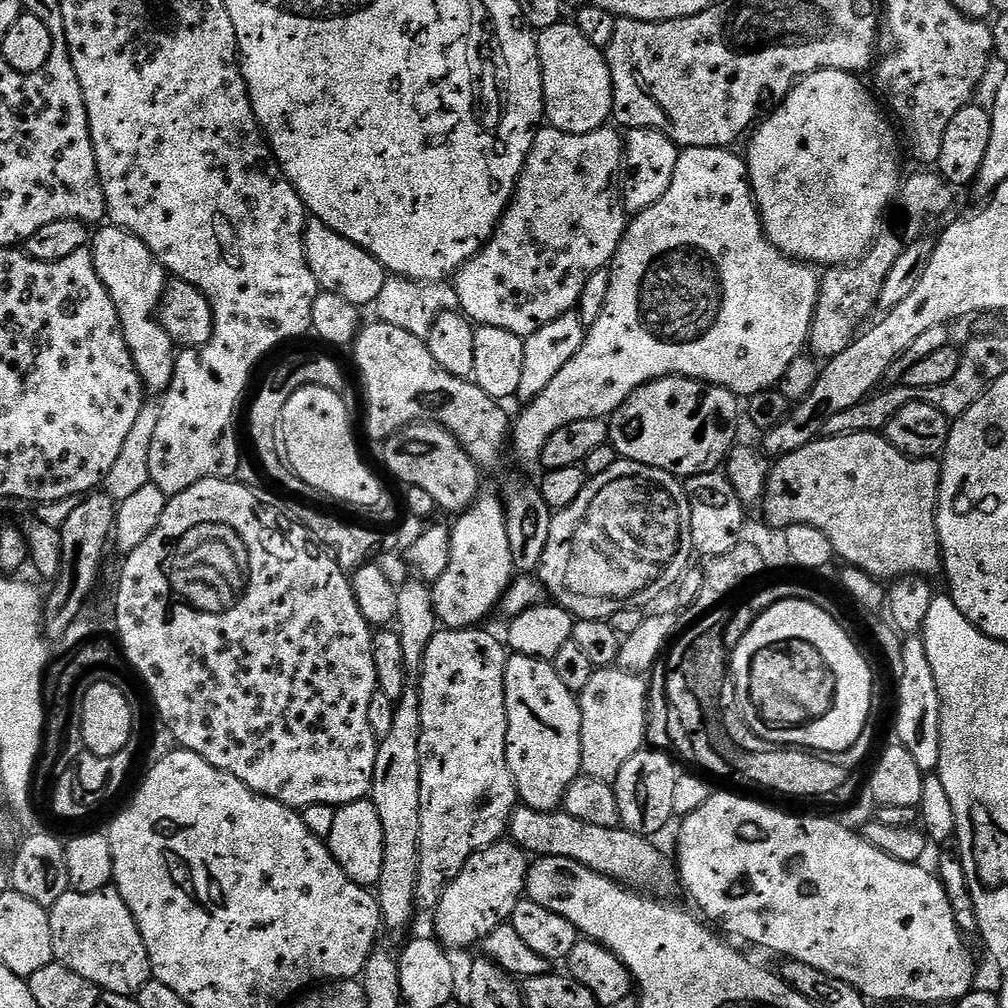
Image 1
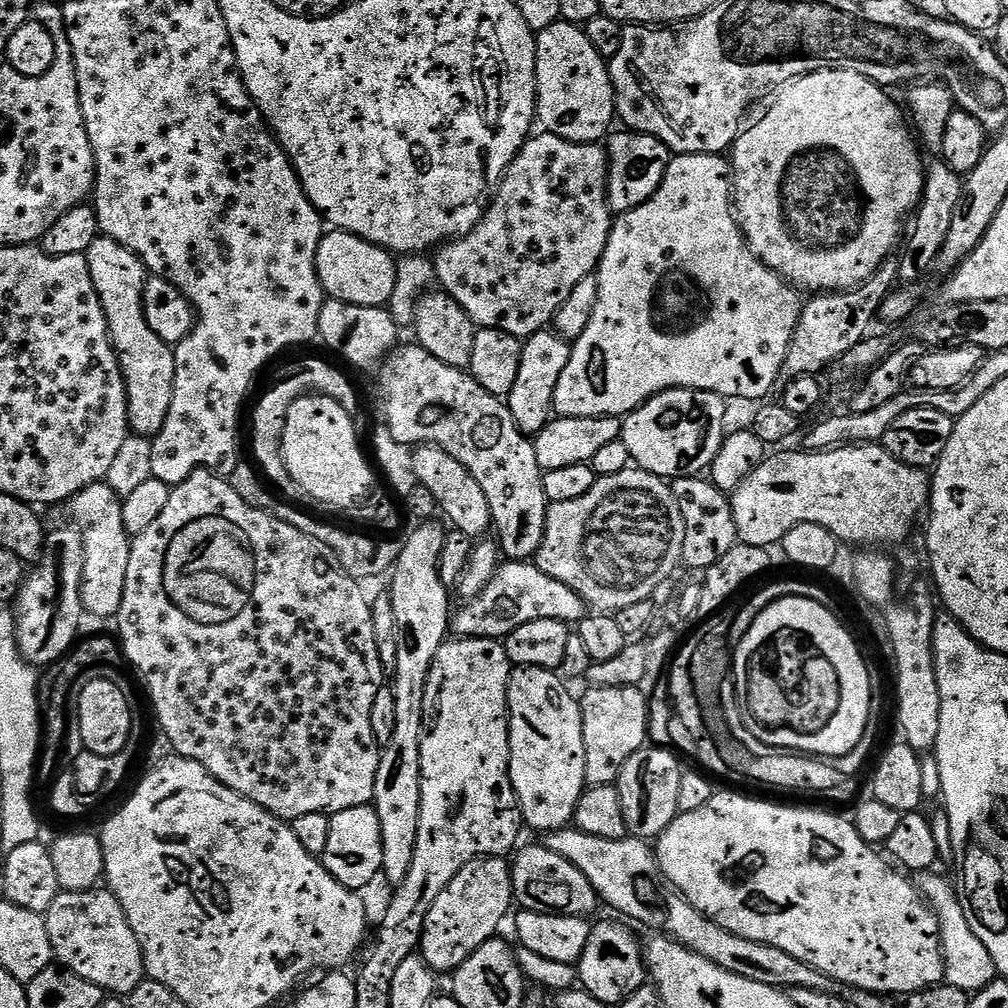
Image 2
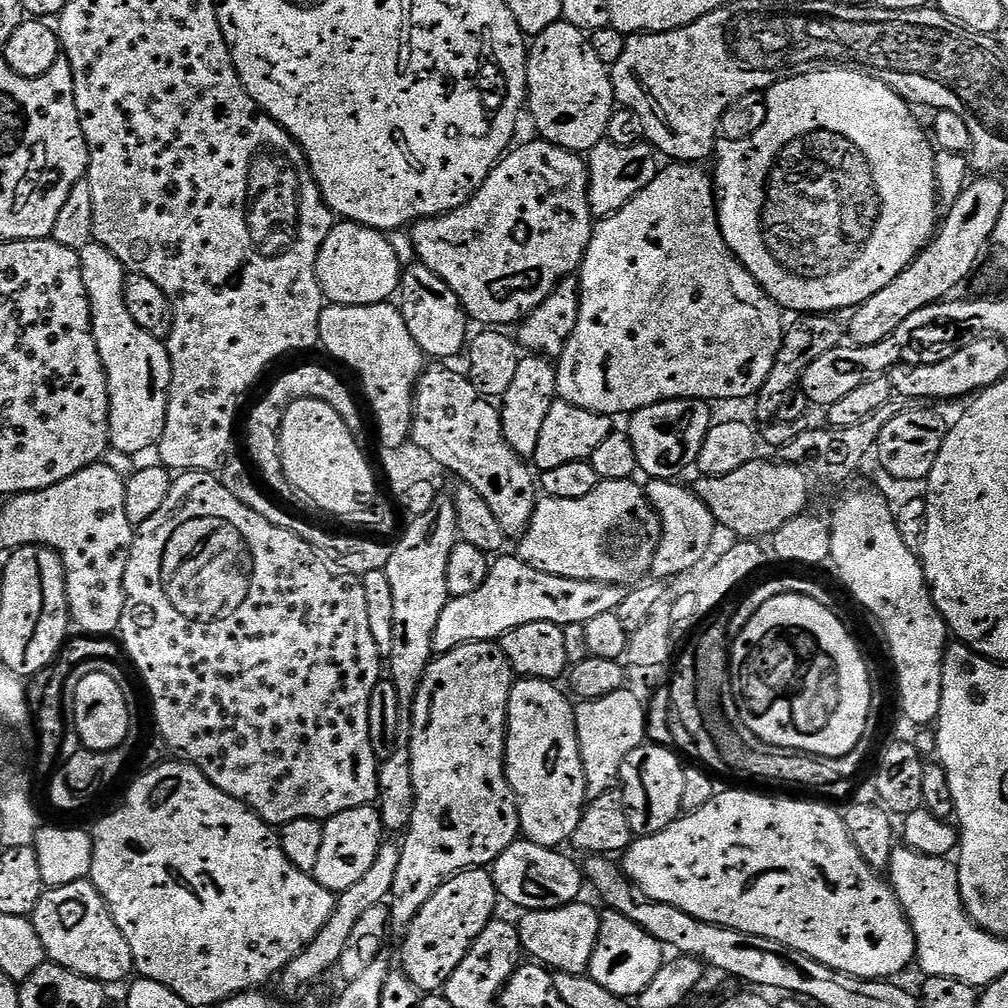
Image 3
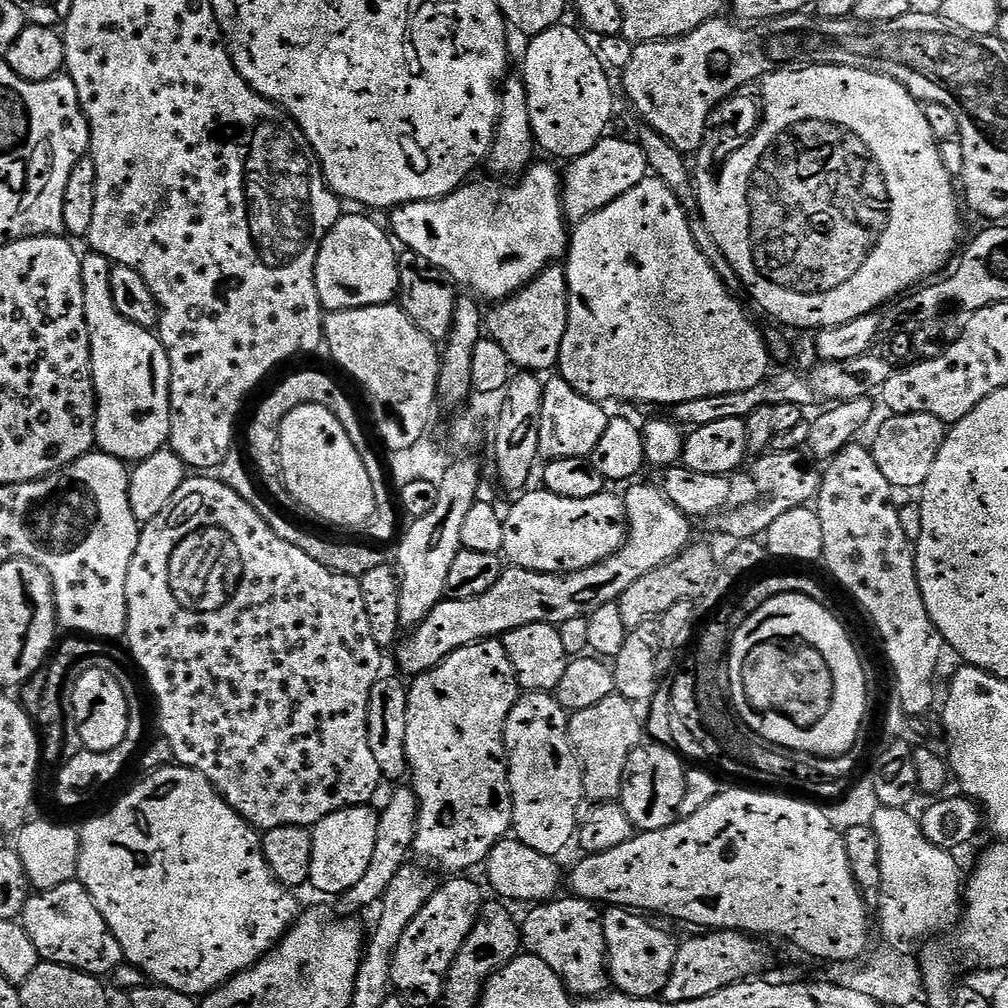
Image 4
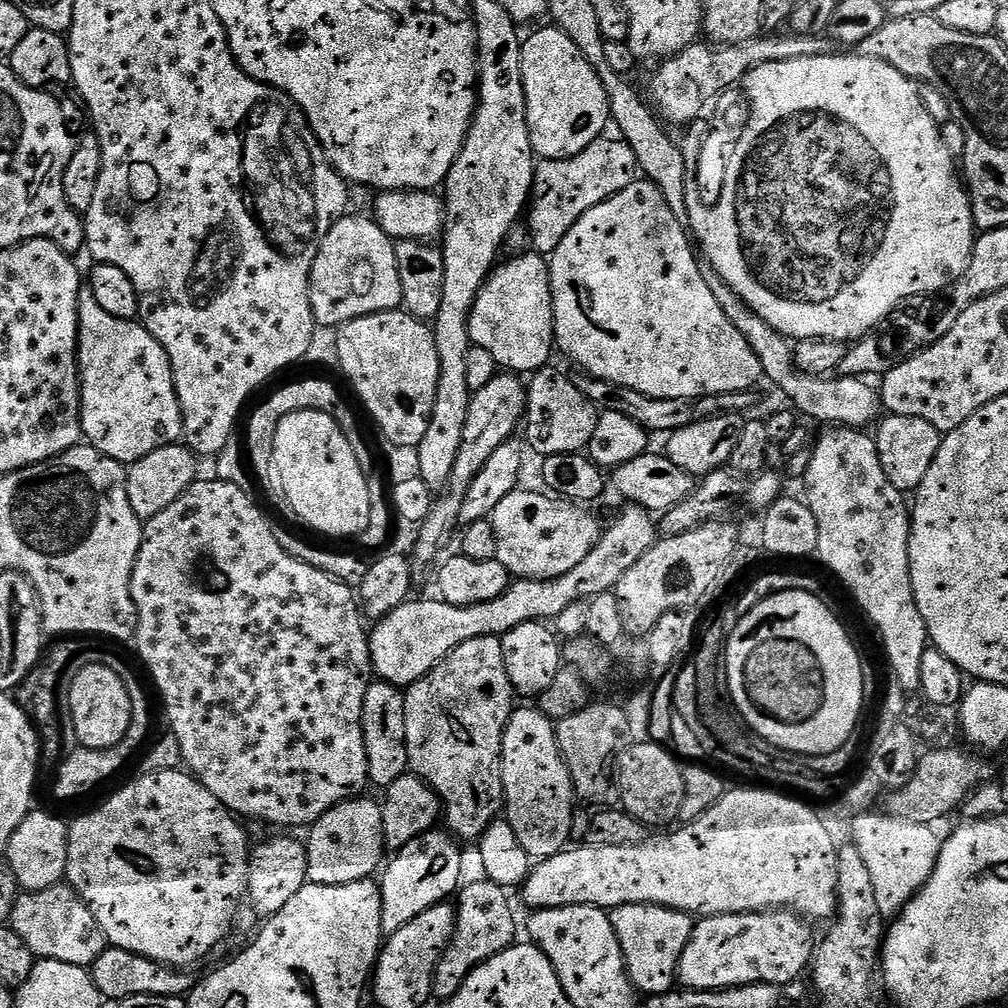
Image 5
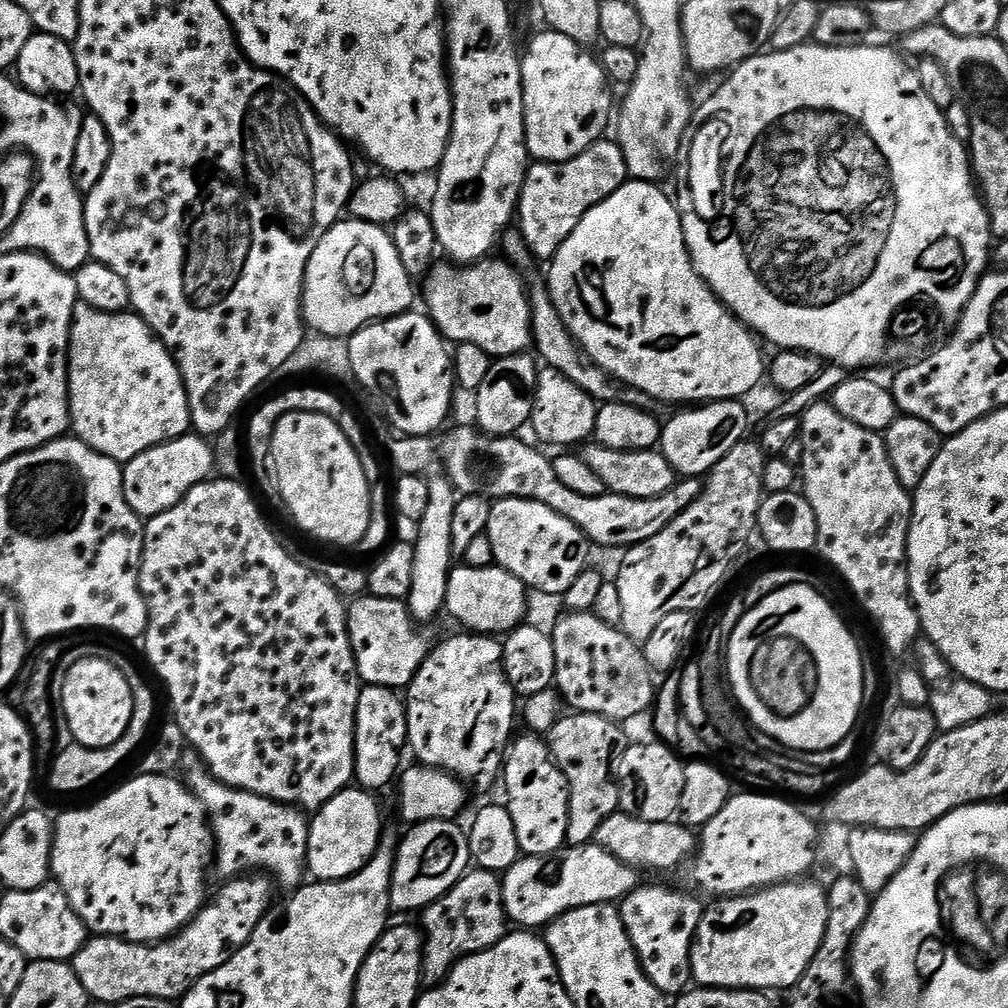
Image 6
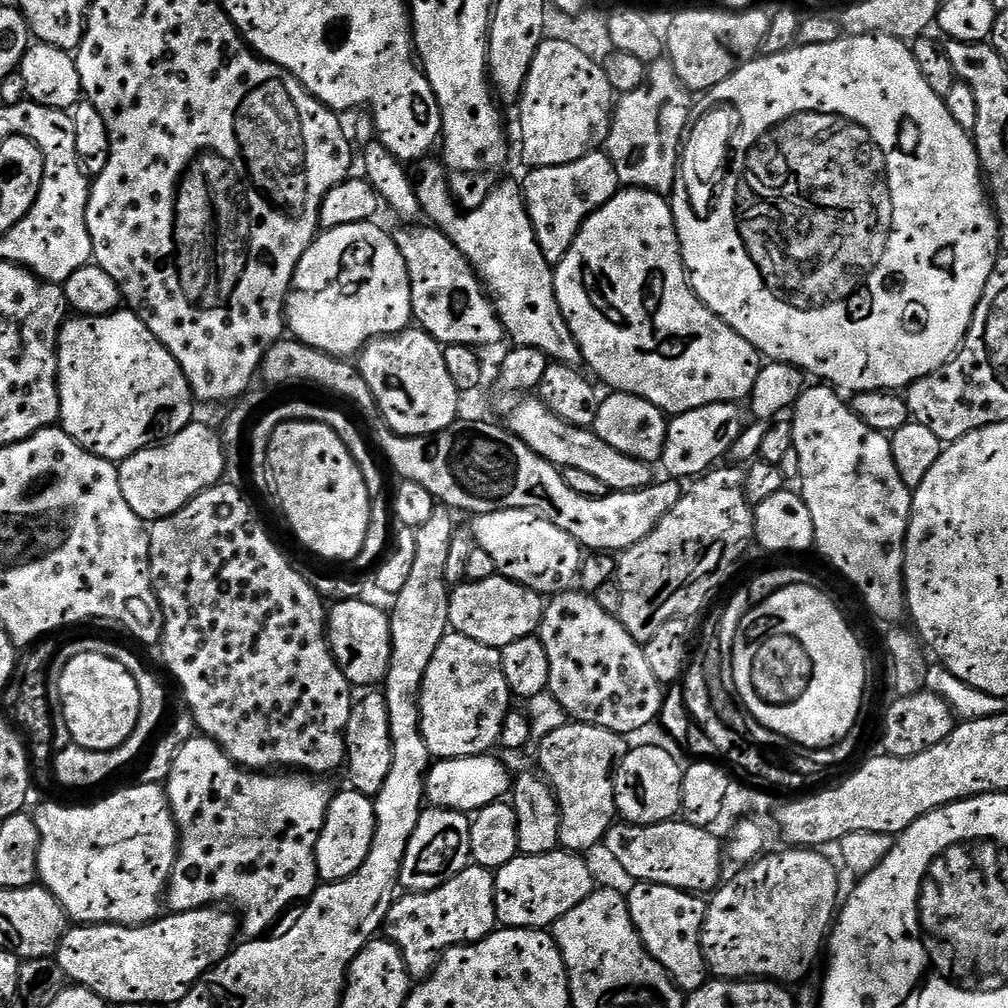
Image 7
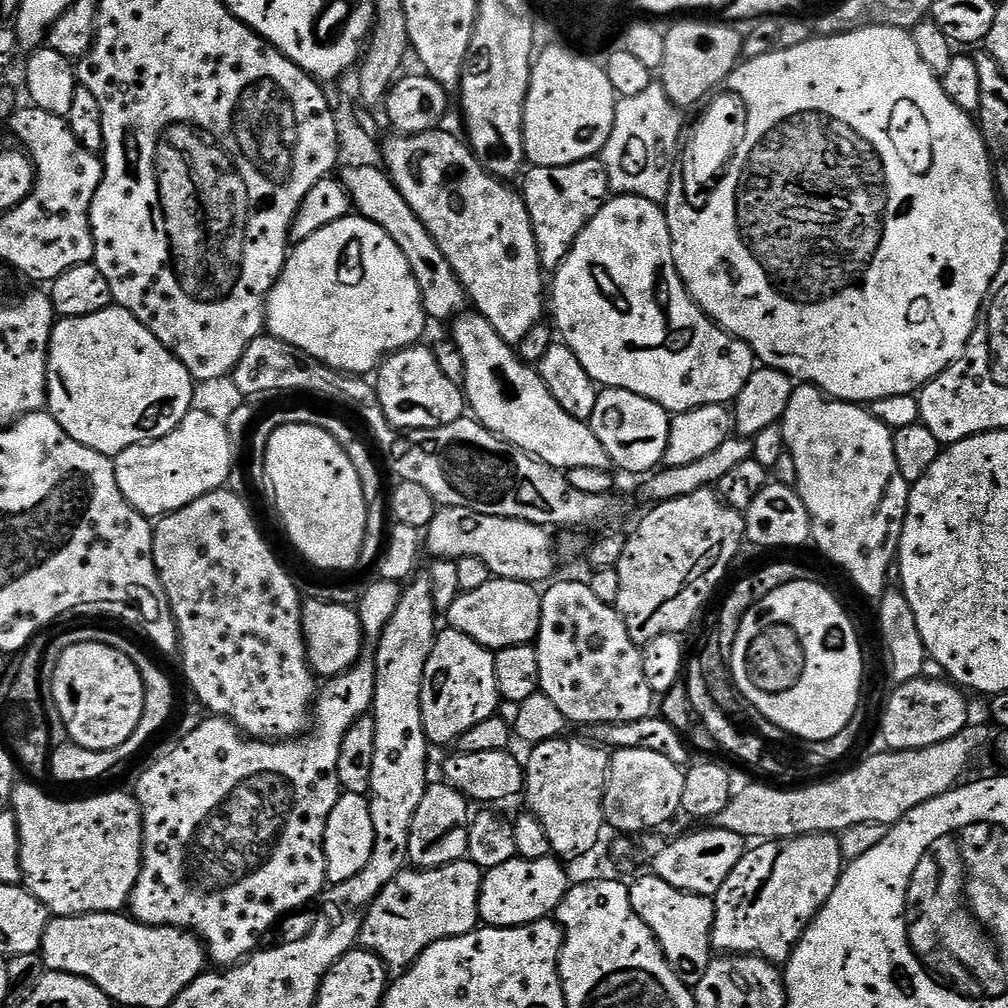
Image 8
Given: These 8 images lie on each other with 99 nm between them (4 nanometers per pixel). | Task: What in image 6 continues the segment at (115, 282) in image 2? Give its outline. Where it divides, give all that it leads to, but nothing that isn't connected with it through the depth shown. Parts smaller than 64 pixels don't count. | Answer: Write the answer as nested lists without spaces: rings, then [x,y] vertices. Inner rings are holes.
[[[83,302],[72,315],[68,401],[75,439],[121,466],[192,428],[188,392],[176,360],[146,321],[128,312],[94,310]]]

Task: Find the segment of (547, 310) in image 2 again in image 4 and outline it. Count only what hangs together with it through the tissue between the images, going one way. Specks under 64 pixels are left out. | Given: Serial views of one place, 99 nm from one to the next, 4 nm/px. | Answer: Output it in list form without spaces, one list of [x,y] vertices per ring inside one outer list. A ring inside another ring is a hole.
[[[536,162],[515,182],[472,183],[465,183],[437,200],[406,202],[391,209],[390,232],[401,245],[404,243],[407,251],[434,262],[461,289],[471,290],[481,301],[499,302],[525,288],[544,268],[567,257],[570,224],[564,219],[564,203],[560,201],[562,176],[554,165]]]

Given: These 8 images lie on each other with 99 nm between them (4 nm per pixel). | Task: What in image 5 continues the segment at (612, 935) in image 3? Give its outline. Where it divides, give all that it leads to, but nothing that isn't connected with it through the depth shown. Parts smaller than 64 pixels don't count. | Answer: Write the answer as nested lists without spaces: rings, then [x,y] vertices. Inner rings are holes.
[[[627,904],[611,909],[614,934],[622,946],[624,964],[632,987],[637,993],[657,996],[677,987],[682,962],[682,950],[692,937],[694,917],[690,912],[674,910],[657,904]]]

